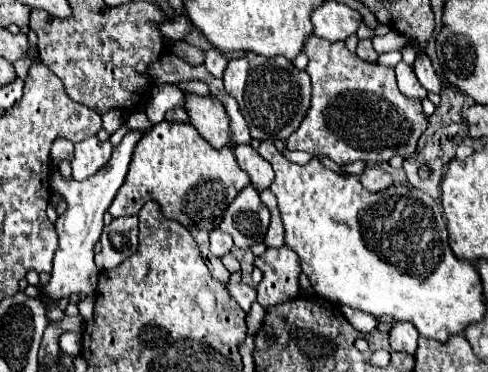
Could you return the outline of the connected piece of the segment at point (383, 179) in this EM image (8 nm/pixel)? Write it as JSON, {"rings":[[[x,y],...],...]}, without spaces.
{"rings":[[[368,166],[368,168],[362,172],[360,182],[362,182],[362,186],[364,186],[368,192],[380,192],[380,190],[384,190],[386,186],[392,184],[392,176],[390,176],[390,172],[386,172],[384,168]]]}

